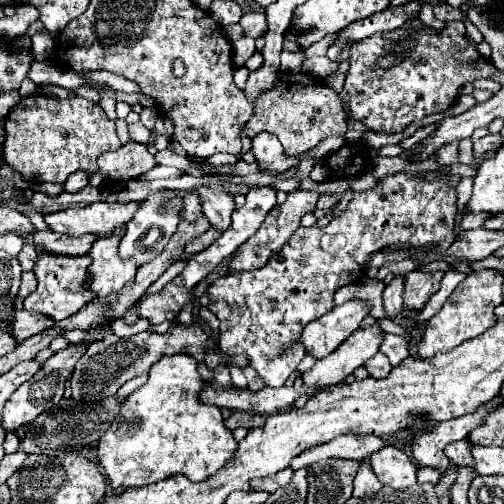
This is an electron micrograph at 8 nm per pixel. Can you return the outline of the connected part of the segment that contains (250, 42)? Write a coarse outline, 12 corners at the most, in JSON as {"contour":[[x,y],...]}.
{"contour":[[246,35],[232,43],[232,59],[244,65],[256,51]]}

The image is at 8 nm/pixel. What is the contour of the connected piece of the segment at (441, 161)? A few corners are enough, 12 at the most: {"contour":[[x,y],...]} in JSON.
{"contour":[[458,141],[438,149],[438,165],[458,161]]}

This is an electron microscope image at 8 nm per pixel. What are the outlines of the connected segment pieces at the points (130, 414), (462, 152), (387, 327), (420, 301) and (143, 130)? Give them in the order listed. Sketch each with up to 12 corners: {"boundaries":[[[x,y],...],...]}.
{"boundaries":[[[186,353],[98,439],[112,487],[204,481],[238,443]],[[471,138],[459,144],[459,162],[471,168],[480,166],[486,155],[476,161]],[[386,318],[376,323],[384,332],[400,335],[407,339],[406,331],[400,325]],[[410,271],[406,277],[404,307],[422,311],[438,291],[444,271]],[[140,122],[128,125],[130,138],[148,144],[151,132]]]}

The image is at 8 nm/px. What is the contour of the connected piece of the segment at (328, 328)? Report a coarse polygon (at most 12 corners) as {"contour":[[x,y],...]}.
{"contour":[[362,299],[306,325],[306,353],[326,357],[370,313]]}

